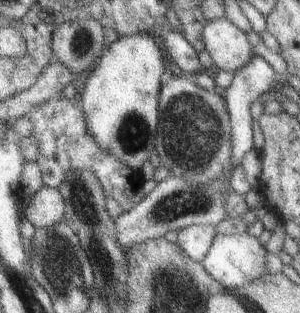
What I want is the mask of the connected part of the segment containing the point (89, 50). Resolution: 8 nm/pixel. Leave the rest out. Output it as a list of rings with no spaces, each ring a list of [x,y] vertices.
[[[73,19],[58,24],[51,35],[51,62],[63,65],[75,77],[77,73],[90,70],[102,53],[102,26],[93,19]]]

